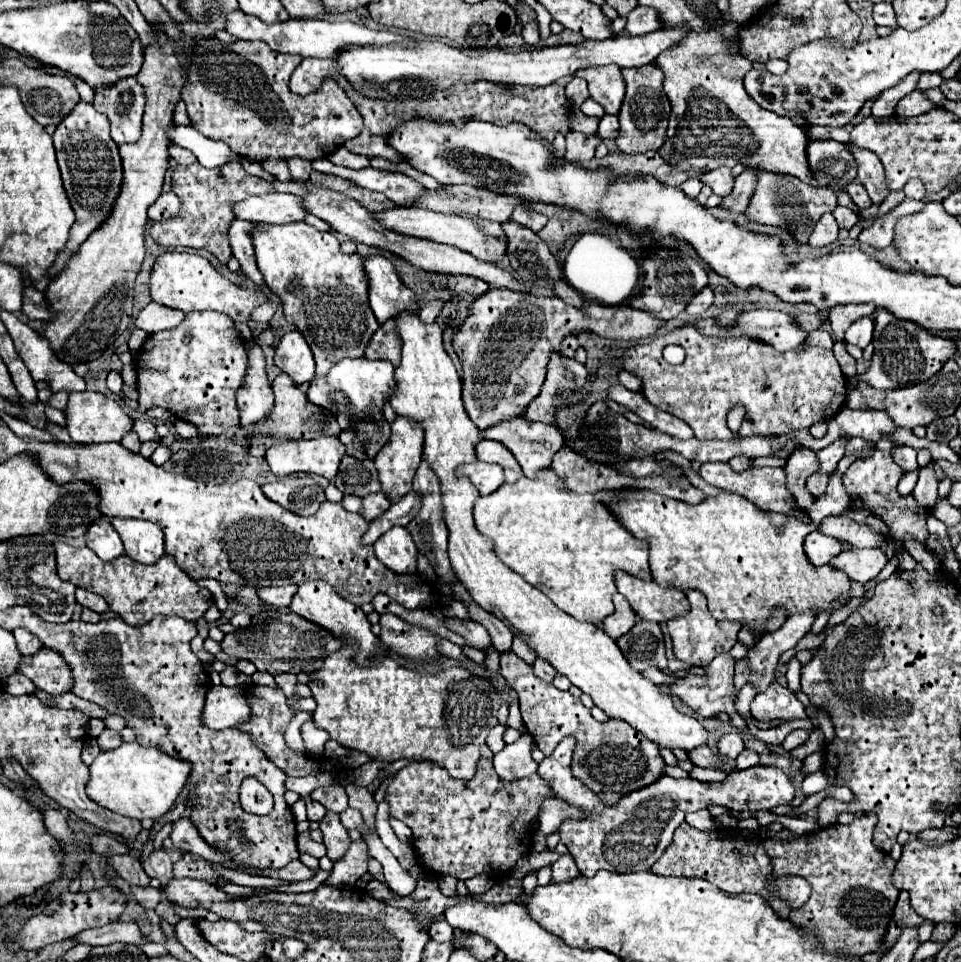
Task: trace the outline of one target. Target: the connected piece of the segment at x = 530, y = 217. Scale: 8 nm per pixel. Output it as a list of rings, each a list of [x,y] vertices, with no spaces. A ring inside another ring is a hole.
[[[525,204],[515,208],[515,212],[513,212],[511,220],[515,220],[515,222],[523,224],[525,228],[529,228],[529,230],[533,230],[533,232],[539,232],[539,230],[547,224],[547,216],[543,216],[543,214],[539,214],[539,212],[531,210],[531,208],[529,208],[529,206],[525,206]]]

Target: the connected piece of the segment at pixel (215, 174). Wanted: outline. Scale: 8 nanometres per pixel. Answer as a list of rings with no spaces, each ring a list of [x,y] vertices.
[[[199,162],[189,164],[189,166],[177,166],[173,172],[173,192],[181,200],[181,214],[165,220],[165,222],[155,222],[151,228],[151,236],[157,244],[165,248],[203,248],[211,252],[223,266],[231,260],[233,252],[227,240],[227,224],[235,220],[233,204],[245,200],[247,196],[265,196],[275,192],[275,188],[257,178],[251,176],[243,170],[241,162],[227,162],[219,168],[205,168]]]

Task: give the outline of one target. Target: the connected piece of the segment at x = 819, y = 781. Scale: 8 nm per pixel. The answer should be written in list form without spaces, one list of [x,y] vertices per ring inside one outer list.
[[[815,772],[815,774],[809,774],[809,776],[803,780],[801,792],[803,792],[805,796],[813,796],[813,794],[825,790],[825,786],[827,786],[825,774],[823,774],[823,772]]]

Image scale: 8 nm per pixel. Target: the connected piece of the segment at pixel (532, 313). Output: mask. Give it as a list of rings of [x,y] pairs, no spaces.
[[[487,290],[483,296],[479,296],[469,306],[467,320],[459,326],[459,332],[453,336],[453,348],[463,364],[463,404],[465,412],[471,416],[471,420],[477,424],[479,430],[491,428],[491,424],[499,424],[509,418],[517,418],[525,412],[529,402],[539,396],[547,364],[553,352],[561,354],[561,340],[571,334],[581,332],[593,332],[603,338],[611,340],[641,340],[647,336],[653,336],[665,322],[661,318],[651,316],[651,312],[635,310],[627,304],[607,308],[605,304],[595,302],[583,302],[581,308],[575,308],[571,304],[565,304],[557,296],[531,296],[511,290]]]

